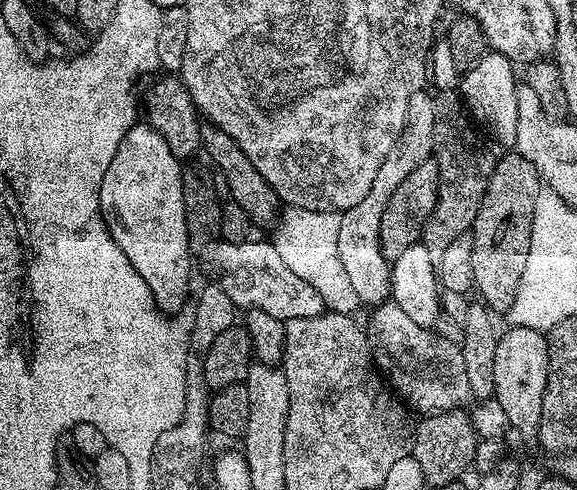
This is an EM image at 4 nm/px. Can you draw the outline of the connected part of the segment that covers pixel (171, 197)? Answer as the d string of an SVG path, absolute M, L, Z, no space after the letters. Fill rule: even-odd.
M135 124L127 132L127 136L123 136L123 140L119 140L119 148L115 148L115 156L111 156L111 164L103 176L103 184L99 192L101 215L105 217L105 223L109 226L109 231L115 240L115 244L119 244L119 248L123 248L123 256L127 256L127 260L131 260L131 268L135 268L135 272L139 272L139 276L143 276L147 288L151 288L151 296L155 300L155 304L160 308L162 314L166 316L173 316L178 312L184 311L191 298L191 290L189 294L189 277L193 274L193 262L189 259L191 251L189 249L189 237L187 236L187 220L185 219L183 180L181 179L182 169L182 159L177 158L175 152L171 152L167 140L163 140L163 136L159 136L159 132L155 132L155 128L151 128L148 124Z

